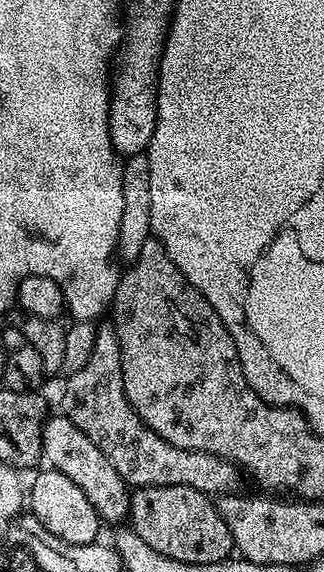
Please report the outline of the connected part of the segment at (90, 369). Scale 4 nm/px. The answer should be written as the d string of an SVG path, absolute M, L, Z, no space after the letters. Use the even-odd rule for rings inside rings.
M102 322L97 325L98 333L94 336L94 345L90 348L90 357L75 370L62 392L61 411L116 466L116 474L134 488L154 486L160 478L162 464L140 444L144 438L140 436L149 426L138 417L136 409L130 405L124 394L124 374L120 358L120 342L114 333L113 323ZM106 323L106 324L102 324Z

